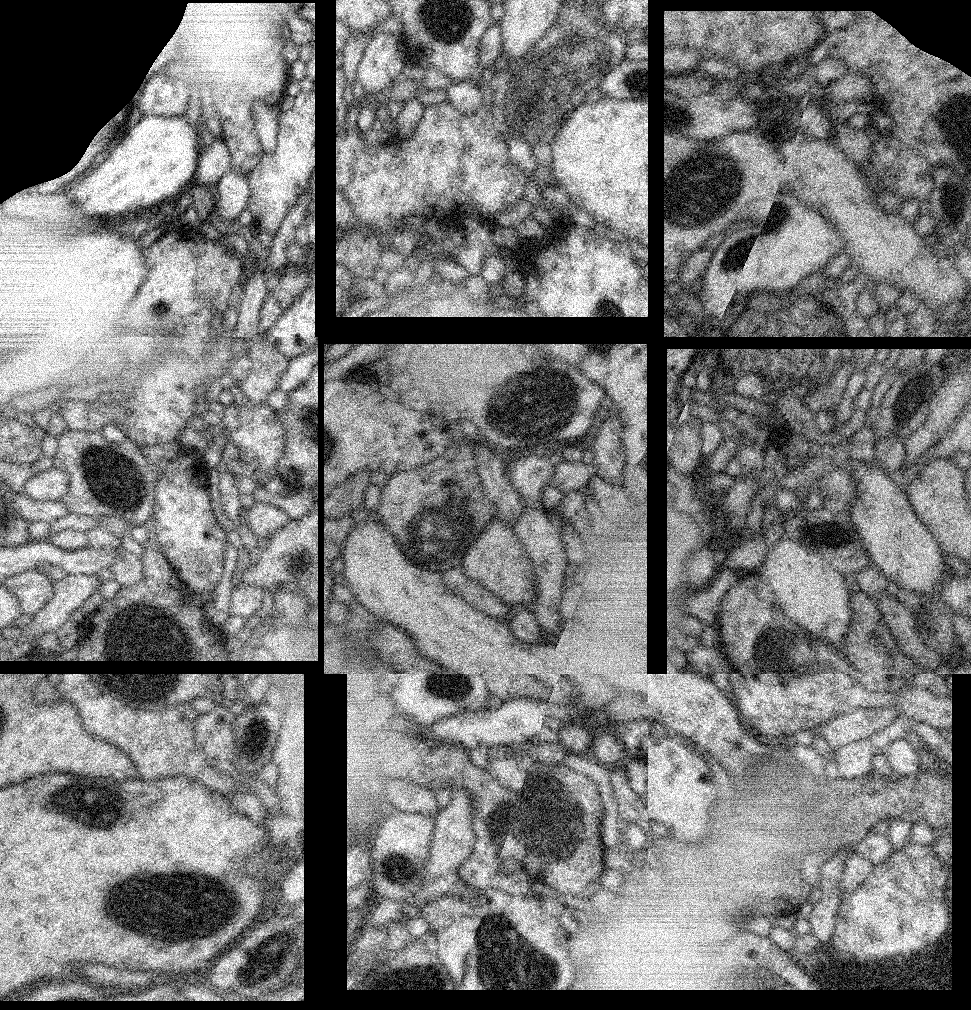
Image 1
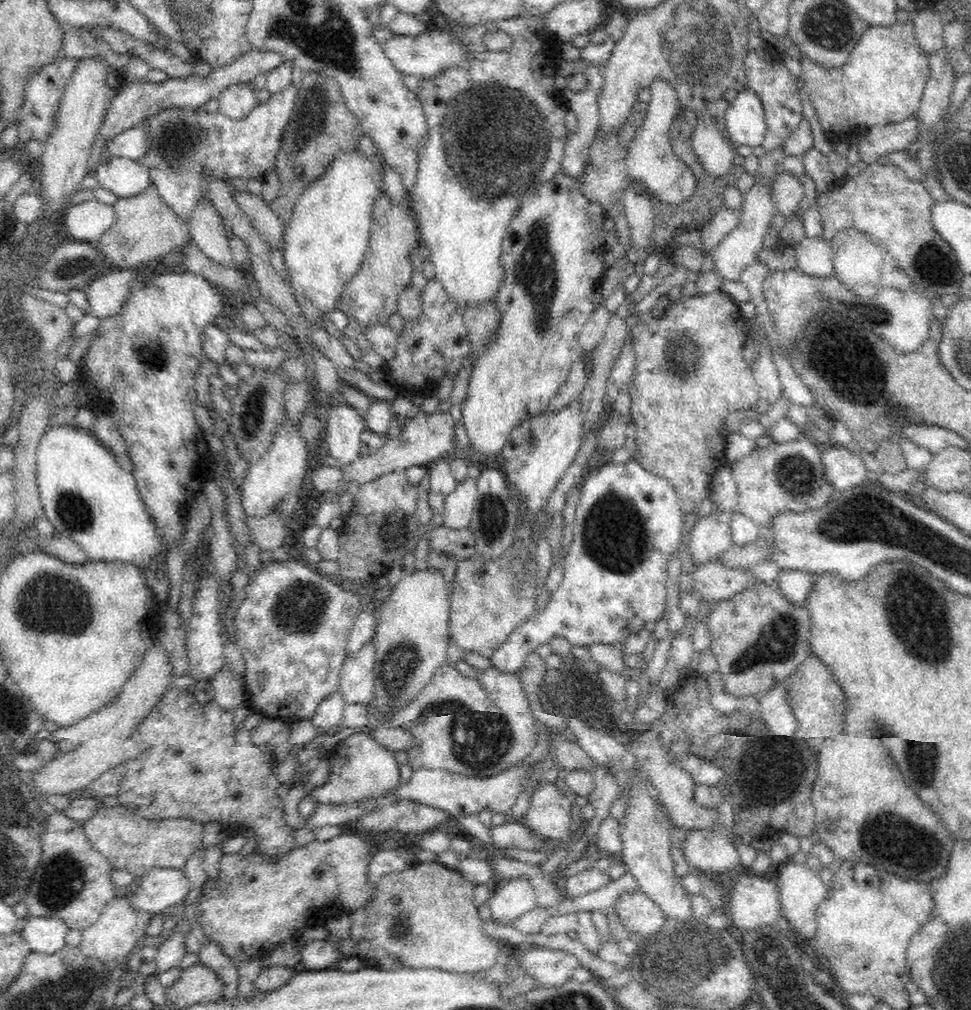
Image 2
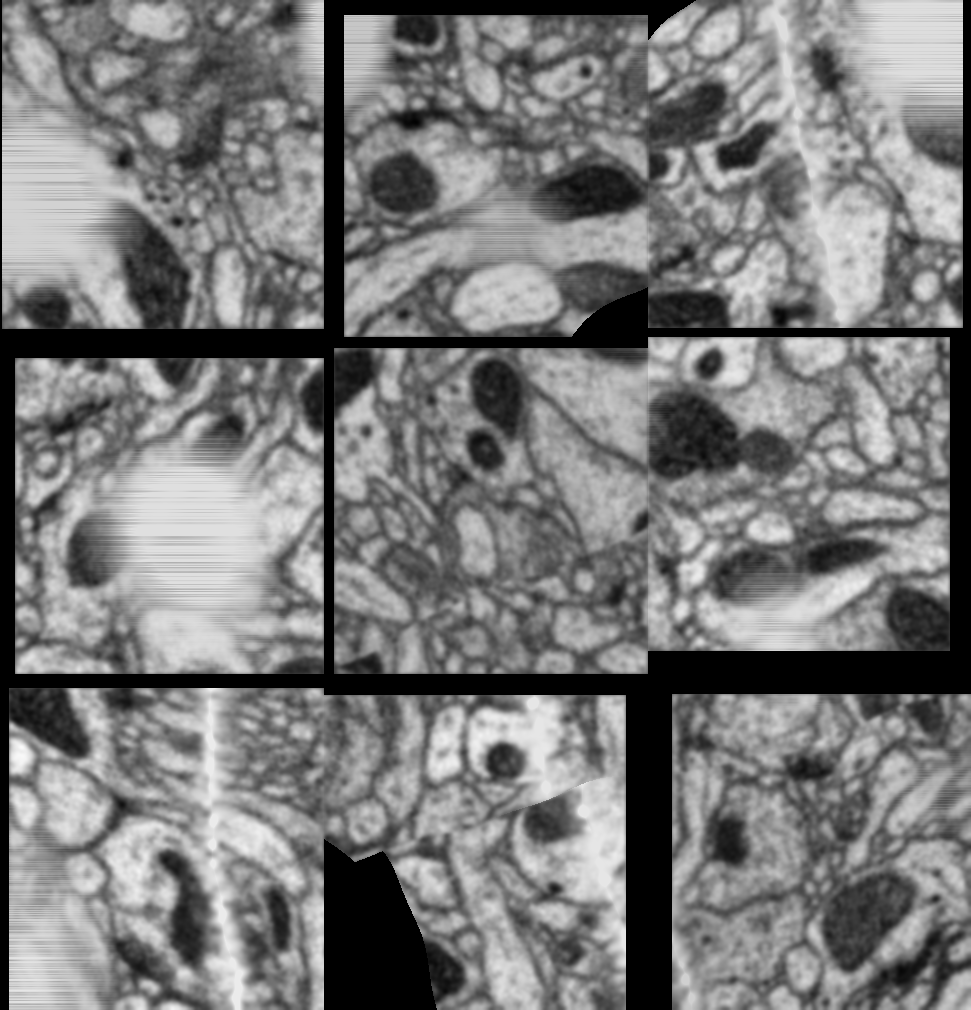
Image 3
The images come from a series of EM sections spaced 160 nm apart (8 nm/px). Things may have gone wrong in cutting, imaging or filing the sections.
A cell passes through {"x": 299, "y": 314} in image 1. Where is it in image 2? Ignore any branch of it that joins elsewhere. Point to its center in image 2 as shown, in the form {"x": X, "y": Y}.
{"x": 363, "y": 773}

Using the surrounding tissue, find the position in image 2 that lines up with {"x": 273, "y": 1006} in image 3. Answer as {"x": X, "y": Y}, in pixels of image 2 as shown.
{"x": 177, "y": 517}

